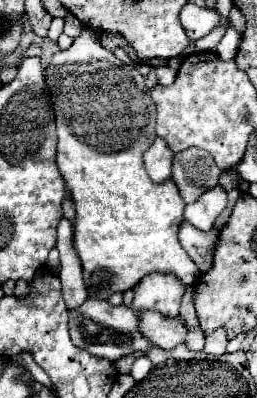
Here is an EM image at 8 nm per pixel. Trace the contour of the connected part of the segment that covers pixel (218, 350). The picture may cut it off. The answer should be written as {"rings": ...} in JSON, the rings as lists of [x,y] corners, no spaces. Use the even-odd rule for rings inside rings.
{"rings":[[[220,328],[218,332],[212,332],[212,334],[206,338],[204,352],[210,354],[210,356],[222,356],[222,354],[226,352],[226,344],[228,344],[226,332]]]}

